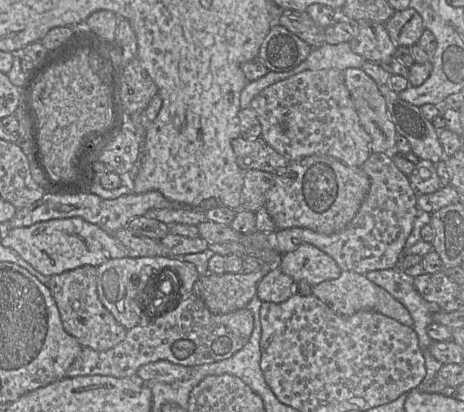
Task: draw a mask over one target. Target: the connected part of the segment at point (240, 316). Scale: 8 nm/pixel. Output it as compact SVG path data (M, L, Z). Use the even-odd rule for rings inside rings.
M178 291L167 301L156 302L150 322L128 329L125 338L114 347L96 351L82 347L68 368L66 377L102 375L117 378L134 377L145 364L166 360L188 368L230 358L249 341L253 331L253 314L246 307L237 311L213 314L196 295L181 301L175 309L165 312L178 301Z

